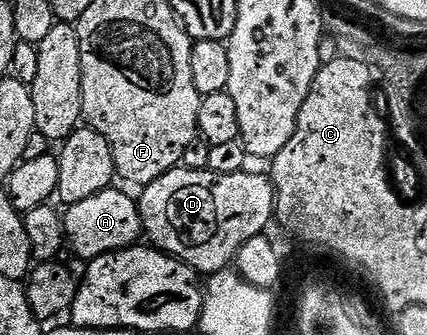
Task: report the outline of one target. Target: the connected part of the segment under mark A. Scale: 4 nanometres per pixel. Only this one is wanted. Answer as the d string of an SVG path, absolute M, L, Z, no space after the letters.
M118 186L105 188L100 194L92 194L92 198L84 198L84 202L69 205L65 209L62 226L66 231L69 251L74 251L82 262L89 262L109 252L137 245L143 235L137 199L121 192Z

